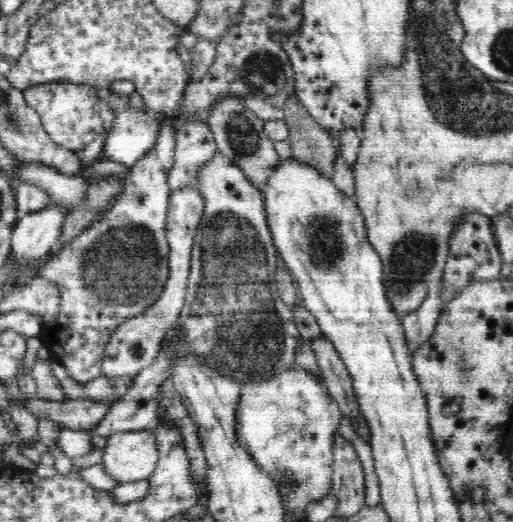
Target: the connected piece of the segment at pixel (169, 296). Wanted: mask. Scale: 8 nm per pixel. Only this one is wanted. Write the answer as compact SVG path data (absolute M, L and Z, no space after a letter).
M194 187L172 190L169 205L167 205L167 223L165 223L165 236L167 236L167 244L169 244L169 277L155 303L143 314L136 315L131 320L125 319L125 322L121 323L112 333L100 364L101 375L106 378L134 377L139 371L149 367L158 356L161 343L167 337L167 331L175 325L181 309L185 305L192 247L196 241L196 229L203 217L205 200L203 200L201 192Z

